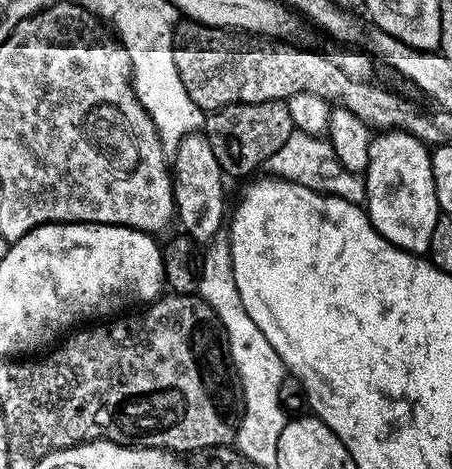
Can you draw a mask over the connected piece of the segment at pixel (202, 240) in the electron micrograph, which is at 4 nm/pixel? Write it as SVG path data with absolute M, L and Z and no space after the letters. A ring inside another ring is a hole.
M198 132L195 134L188 134L175 147L173 154L172 171L174 175L173 198L174 209L178 220L181 222L182 231L189 235L190 238L195 239L202 246L208 245L214 241L223 224L223 218L227 216L227 206L225 210L225 188L223 180L225 181L225 173L221 165L217 161L215 154L211 151L210 142L206 140L204 133Z

